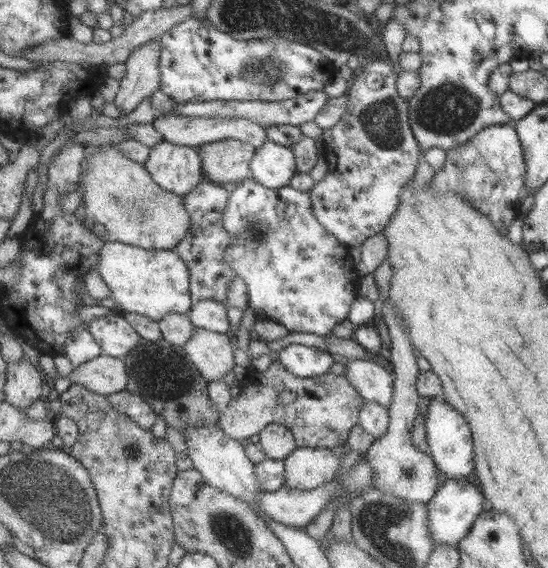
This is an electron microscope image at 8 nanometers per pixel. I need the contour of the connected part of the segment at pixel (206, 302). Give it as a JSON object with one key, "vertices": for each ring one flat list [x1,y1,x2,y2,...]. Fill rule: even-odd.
{"vertices":[[202,299,189,308,187,316,193,327,227,333,230,328,229,320,225,314,227,306,214,299]]}

